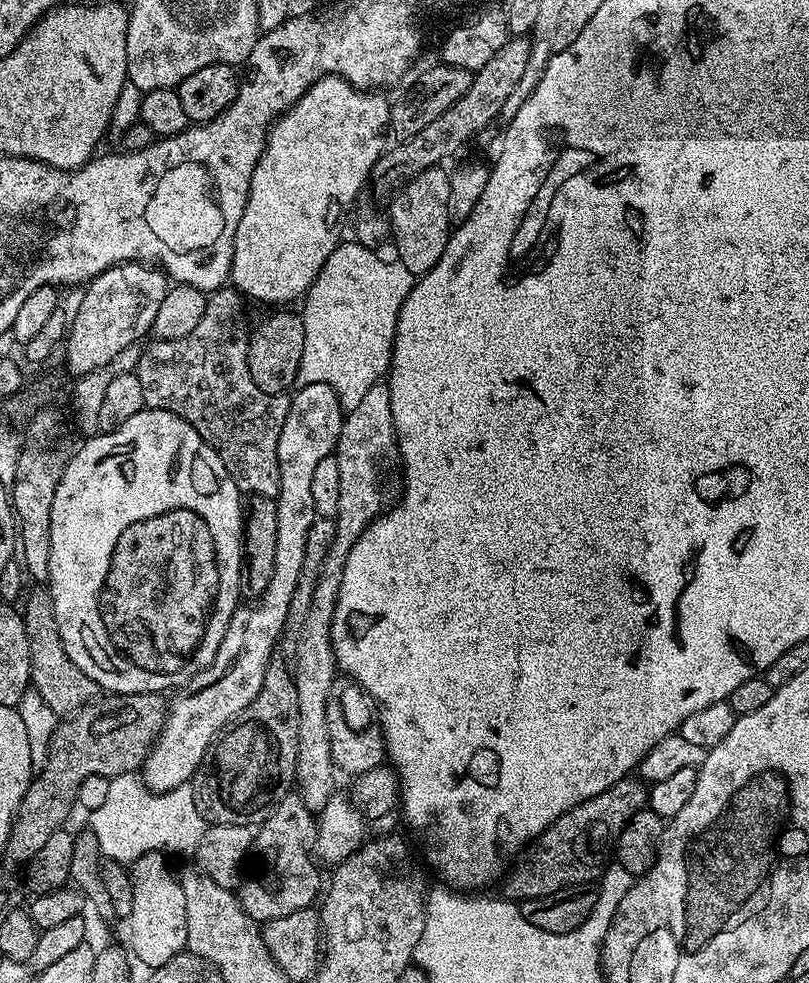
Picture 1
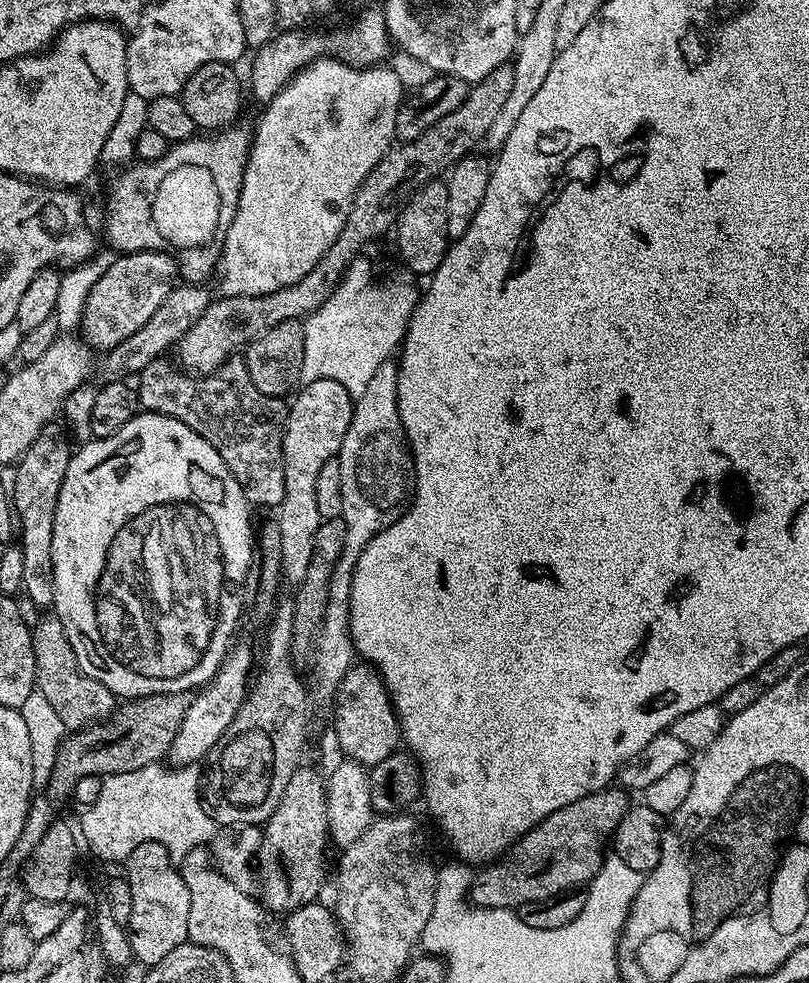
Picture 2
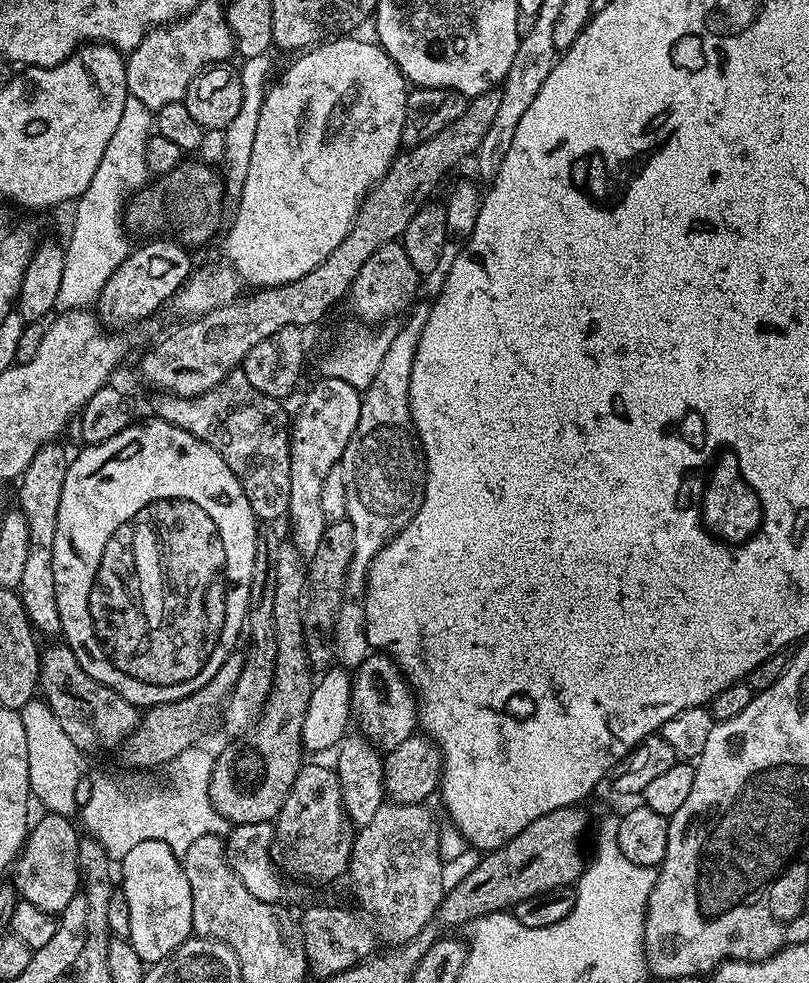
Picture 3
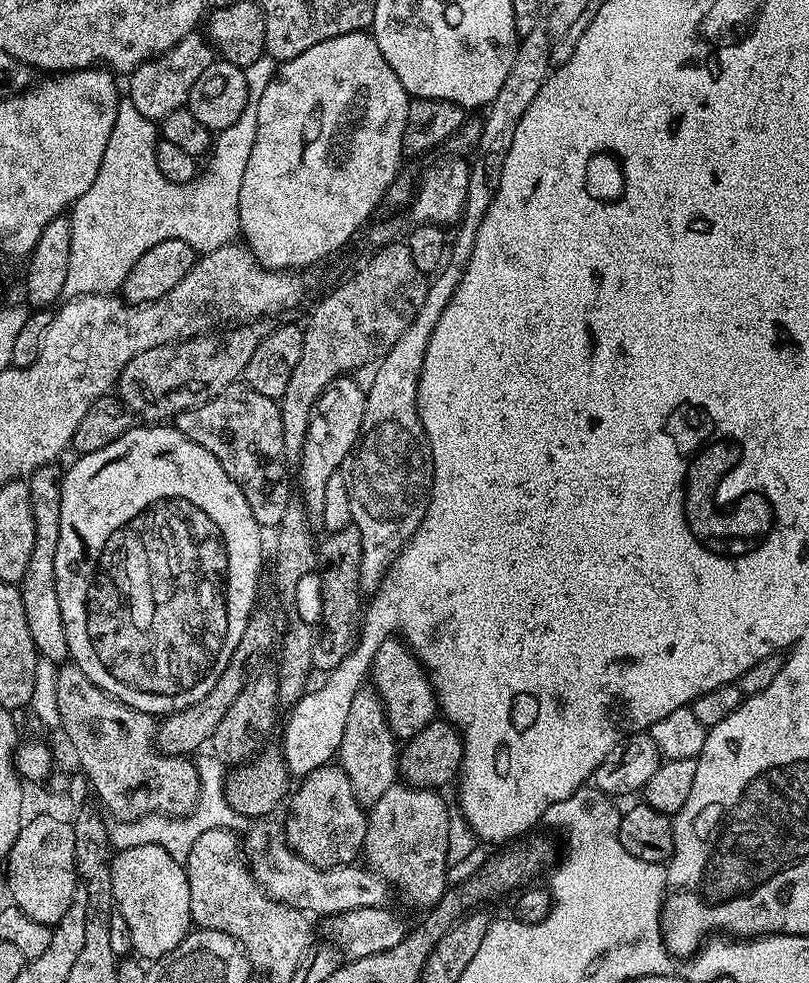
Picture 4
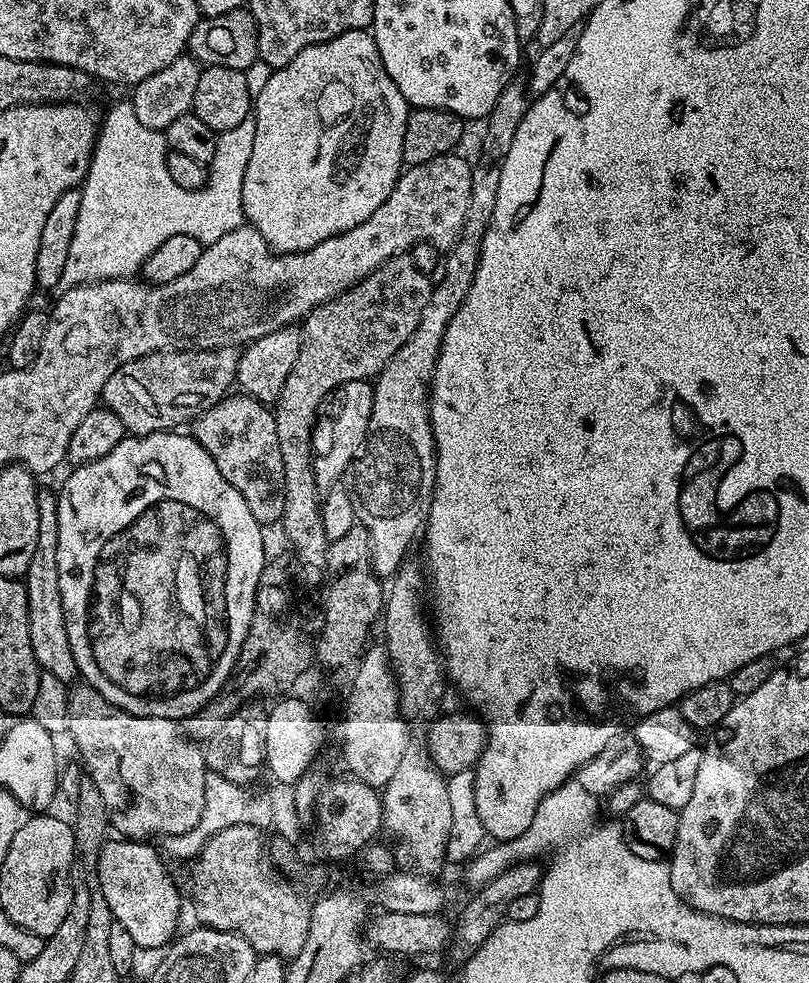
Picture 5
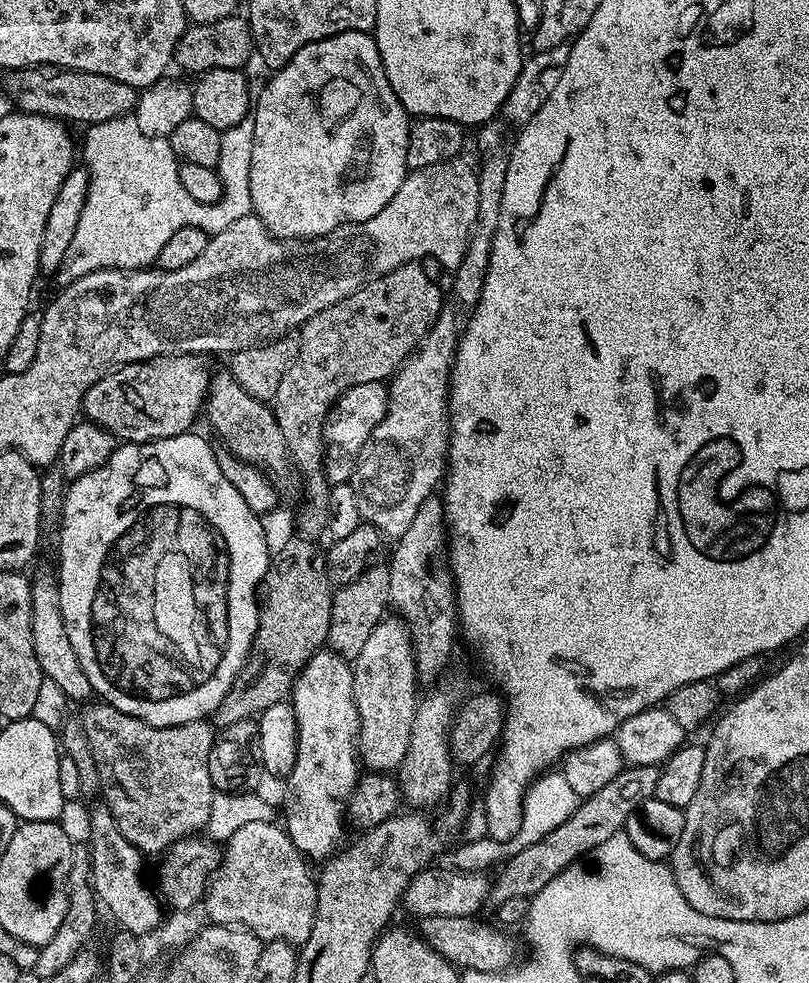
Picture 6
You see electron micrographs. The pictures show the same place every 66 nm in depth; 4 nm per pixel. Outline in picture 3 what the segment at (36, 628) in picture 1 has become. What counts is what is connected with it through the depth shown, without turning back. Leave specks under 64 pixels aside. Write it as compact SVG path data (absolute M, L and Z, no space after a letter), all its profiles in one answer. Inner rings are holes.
M57 642L49 648L45 647L40 654L40 686L39 691L42 693L42 699L54 710L54 718L58 718L62 730L78 746L81 752L91 754L95 748L116 748L125 743L128 737L136 730L136 721L138 719L138 709L135 704L126 702L126 698L118 695L113 688L107 688L102 682L90 678L86 670L78 662L74 650L70 650L67 644Z

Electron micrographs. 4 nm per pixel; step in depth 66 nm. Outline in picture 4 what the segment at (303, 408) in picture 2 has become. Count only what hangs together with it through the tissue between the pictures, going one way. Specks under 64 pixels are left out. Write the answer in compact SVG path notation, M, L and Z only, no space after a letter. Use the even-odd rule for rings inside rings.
M351 375L339 376L337 380L328 383L328 389L316 399L316 405L312 408L310 414L310 424L306 430L306 442L304 449L300 455L300 463L298 471L300 471L300 480L298 476L298 492L302 497L302 503L308 512L308 519L316 522L319 521L322 514L322 502L326 498L326 482L336 472L341 471L342 465L352 455L352 450L356 446L357 440L360 439L360 427L362 426L362 418L364 417L364 397L365 389L358 381L352 380Z

